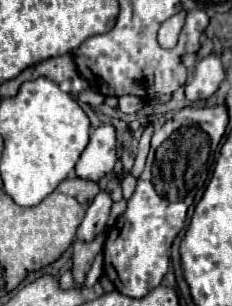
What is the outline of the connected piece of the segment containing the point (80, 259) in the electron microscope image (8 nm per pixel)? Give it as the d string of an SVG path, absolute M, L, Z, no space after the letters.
M99 234L93 242L89 244L83 244L79 240L75 240L73 244L73 280L75 280L75 288L83 288L85 284L85 276L95 260L95 256L103 250L103 242L105 242L105 236Z

